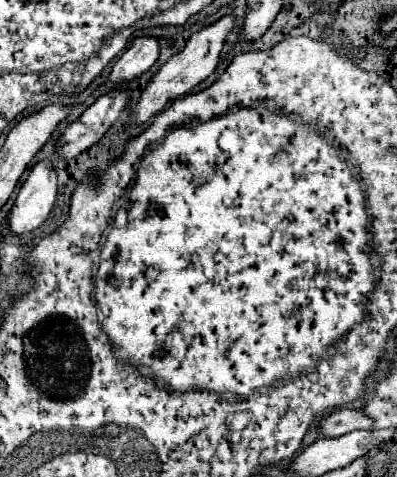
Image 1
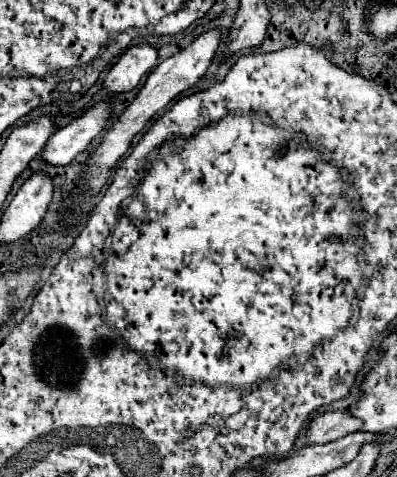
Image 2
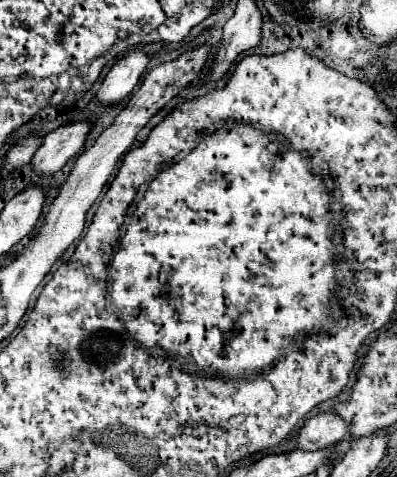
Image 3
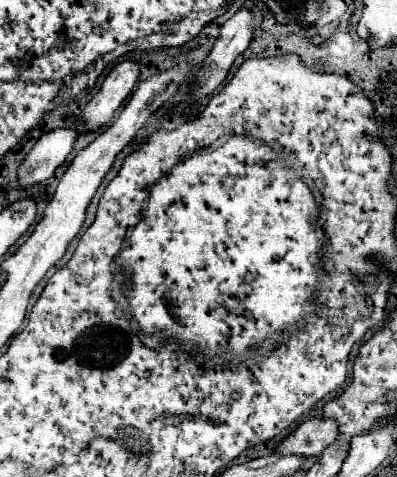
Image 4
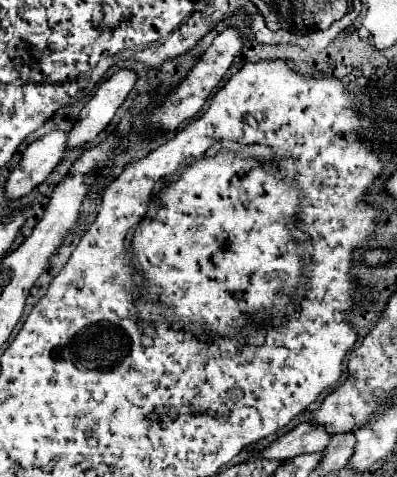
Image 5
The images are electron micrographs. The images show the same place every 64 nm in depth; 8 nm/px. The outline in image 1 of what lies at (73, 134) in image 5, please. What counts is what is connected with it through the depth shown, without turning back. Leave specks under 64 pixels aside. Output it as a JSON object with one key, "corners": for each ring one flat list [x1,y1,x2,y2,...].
{"corners":[[138,36,130,44,130,48,118,58,110,72,110,80,114,84,122,84,128,80,134,80,142,72,146,72,160,54,158,40,154,36]]}

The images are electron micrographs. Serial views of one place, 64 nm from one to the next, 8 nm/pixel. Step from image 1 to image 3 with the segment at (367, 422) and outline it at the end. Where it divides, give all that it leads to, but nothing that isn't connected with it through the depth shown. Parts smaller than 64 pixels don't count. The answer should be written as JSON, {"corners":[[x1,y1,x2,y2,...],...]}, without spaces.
{"corners":[[324,412,310,418,298,436,298,448,320,450,328,444,336,444,350,434,350,424,336,412]]}

